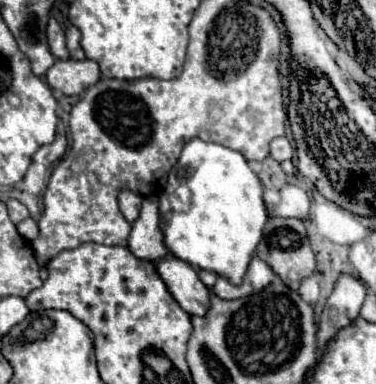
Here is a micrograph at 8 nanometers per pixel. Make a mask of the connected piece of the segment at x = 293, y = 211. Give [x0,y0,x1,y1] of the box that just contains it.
[268,184,310,220]

